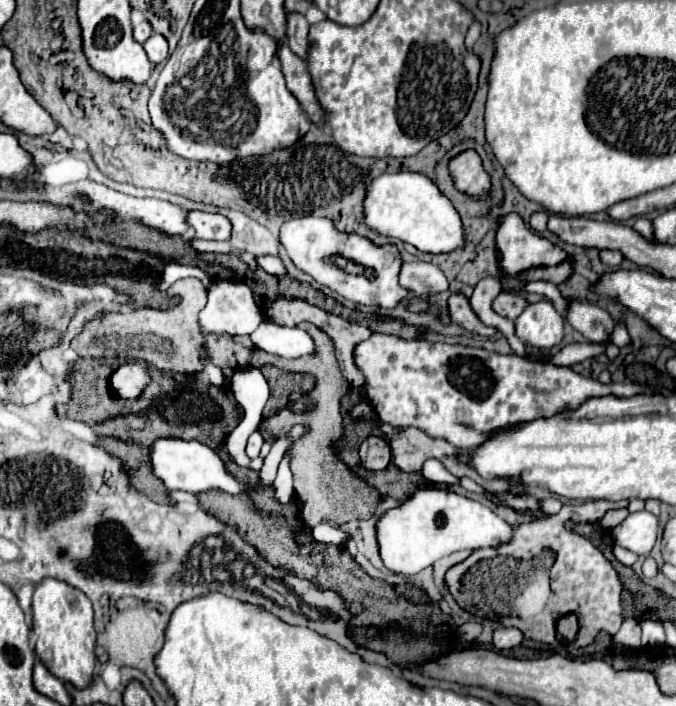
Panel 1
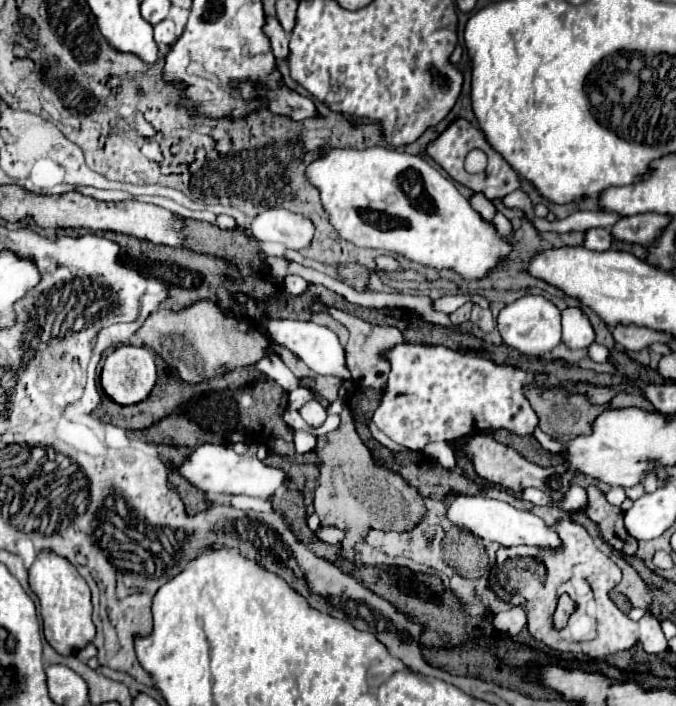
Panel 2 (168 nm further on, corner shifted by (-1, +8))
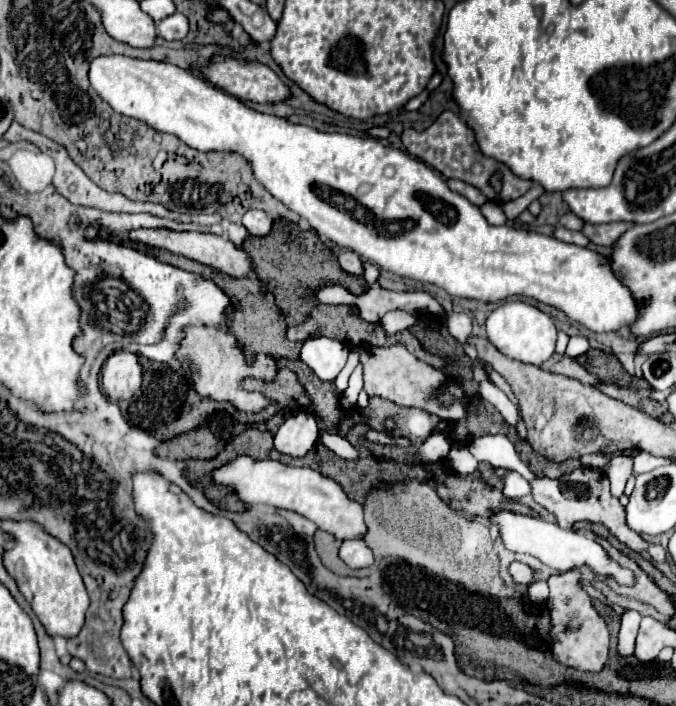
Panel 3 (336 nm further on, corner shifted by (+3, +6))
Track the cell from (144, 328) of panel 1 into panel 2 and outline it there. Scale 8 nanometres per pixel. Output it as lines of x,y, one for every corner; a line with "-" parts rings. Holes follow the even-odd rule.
196,302
196,306
180,312
154,312
142,324
136,338
150,350
158,352
174,370
178,370
180,378
190,384
200,384
214,376
228,374
236,366
256,364
270,348
270,340
260,330
236,318
224,318
212,302

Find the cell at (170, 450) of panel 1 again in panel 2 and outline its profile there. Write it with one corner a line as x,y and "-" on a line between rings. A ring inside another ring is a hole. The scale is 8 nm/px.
204,444
198,446
192,456
184,460
182,466
178,466
178,472
192,482
196,488
202,492
214,496
214,494
224,494
224,496
236,496
236,494
246,494
246,496
260,496
260,498
272,498
280,486
286,486
290,480
282,468
274,468
264,464
254,450
248,450
246,454
236,454
230,446
224,444

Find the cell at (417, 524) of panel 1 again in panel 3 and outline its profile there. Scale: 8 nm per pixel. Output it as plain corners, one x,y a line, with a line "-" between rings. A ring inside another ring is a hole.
500,510
500,512
494,512
490,518
488,518
490,526
494,532
498,532
498,538
504,542
504,546
512,552
524,552
524,554
530,554
534,558
538,558
542,564
550,566
552,570
556,572
566,572
574,566
582,566
582,564
588,564
590,568
594,568
594,572
598,574
608,574
608,576
614,576
616,582
620,584
632,584
632,572
626,570
626,568
620,568
608,554
606,550
578,534
578,532
572,532
572,530
564,530
560,528
558,524
554,522
546,522
546,520
540,520
540,518
534,518
534,516
524,516
524,514
516,514
516,512
510,512
510,510

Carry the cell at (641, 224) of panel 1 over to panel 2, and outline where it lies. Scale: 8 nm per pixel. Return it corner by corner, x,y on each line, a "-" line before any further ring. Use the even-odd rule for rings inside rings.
574,212
564,220
556,220
550,224
554,232
586,232
590,228
608,228
612,222
618,222
620,216
612,212

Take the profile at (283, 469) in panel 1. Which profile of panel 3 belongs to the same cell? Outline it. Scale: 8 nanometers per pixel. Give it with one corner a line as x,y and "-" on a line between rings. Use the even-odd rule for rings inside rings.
296,412
280,426
274,448
293,457
306,456
318,440
318,424
310,412

